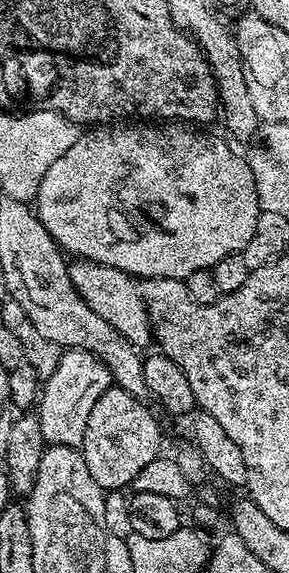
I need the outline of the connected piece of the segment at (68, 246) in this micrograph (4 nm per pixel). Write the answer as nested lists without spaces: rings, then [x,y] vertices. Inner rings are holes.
[[[116,123],[111,127],[96,127],[91,131],[81,132],[76,138],[74,147],[70,147],[66,155],[58,155],[58,159],[50,163],[50,171],[42,175],[42,183],[34,198],[34,212],[42,227],[50,231],[50,235],[61,250],[68,255],[73,253],[71,255],[73,258],[118,267],[137,279],[165,277],[183,281],[185,277],[194,275],[194,271],[211,269],[218,263],[218,259],[231,253],[241,252],[254,233],[261,208],[254,187],[252,169],[247,160],[243,156],[240,158],[226,142],[219,141],[216,137],[207,137],[204,131],[197,131],[184,123]]]

